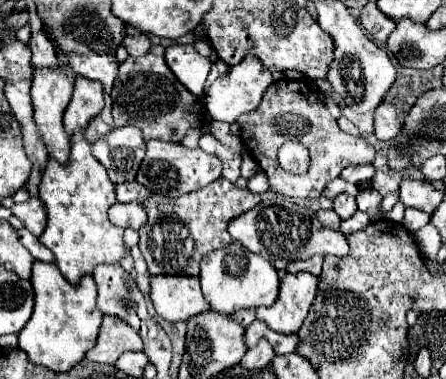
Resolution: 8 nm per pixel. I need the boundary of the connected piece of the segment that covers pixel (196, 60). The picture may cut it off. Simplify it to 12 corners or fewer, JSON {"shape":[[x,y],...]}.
{"shape":[[192,45],[166,49],[166,63],[202,97],[212,65]]}

